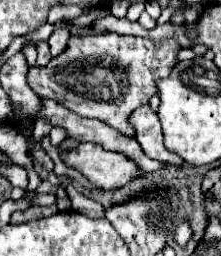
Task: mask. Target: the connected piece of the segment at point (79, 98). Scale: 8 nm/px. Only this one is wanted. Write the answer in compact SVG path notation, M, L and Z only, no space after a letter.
M113 33L79 35L71 37L67 51L51 59L47 67L31 67L27 81L43 99L55 99L77 115L101 119L123 135L133 135L135 131L131 131L127 115L157 93L155 79L171 73L171 67L177 63L177 51L179 43L171 43L171 39L155 43L143 37Z

